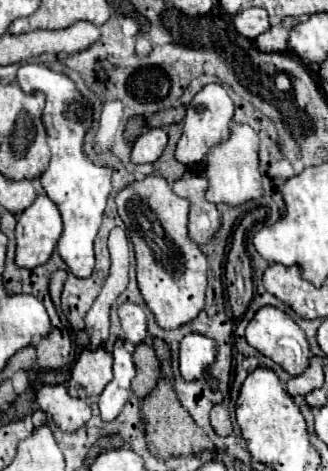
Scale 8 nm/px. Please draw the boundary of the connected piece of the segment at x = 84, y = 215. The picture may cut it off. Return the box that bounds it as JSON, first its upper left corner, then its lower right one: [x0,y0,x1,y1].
[18,64,112,278]

